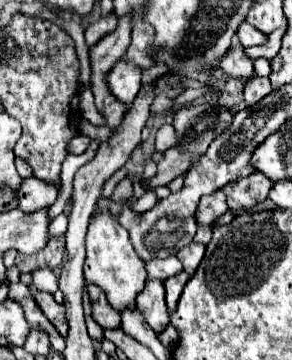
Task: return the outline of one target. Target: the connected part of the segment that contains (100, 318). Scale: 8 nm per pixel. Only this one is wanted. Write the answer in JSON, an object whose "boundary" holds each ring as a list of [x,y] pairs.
{"boundary":[[[88,283],[88,293],[92,299],[92,317],[96,319],[96,323],[100,323],[104,329],[118,329],[122,325],[122,317],[116,309],[110,307],[106,293],[102,293],[102,289],[94,283]]]}

